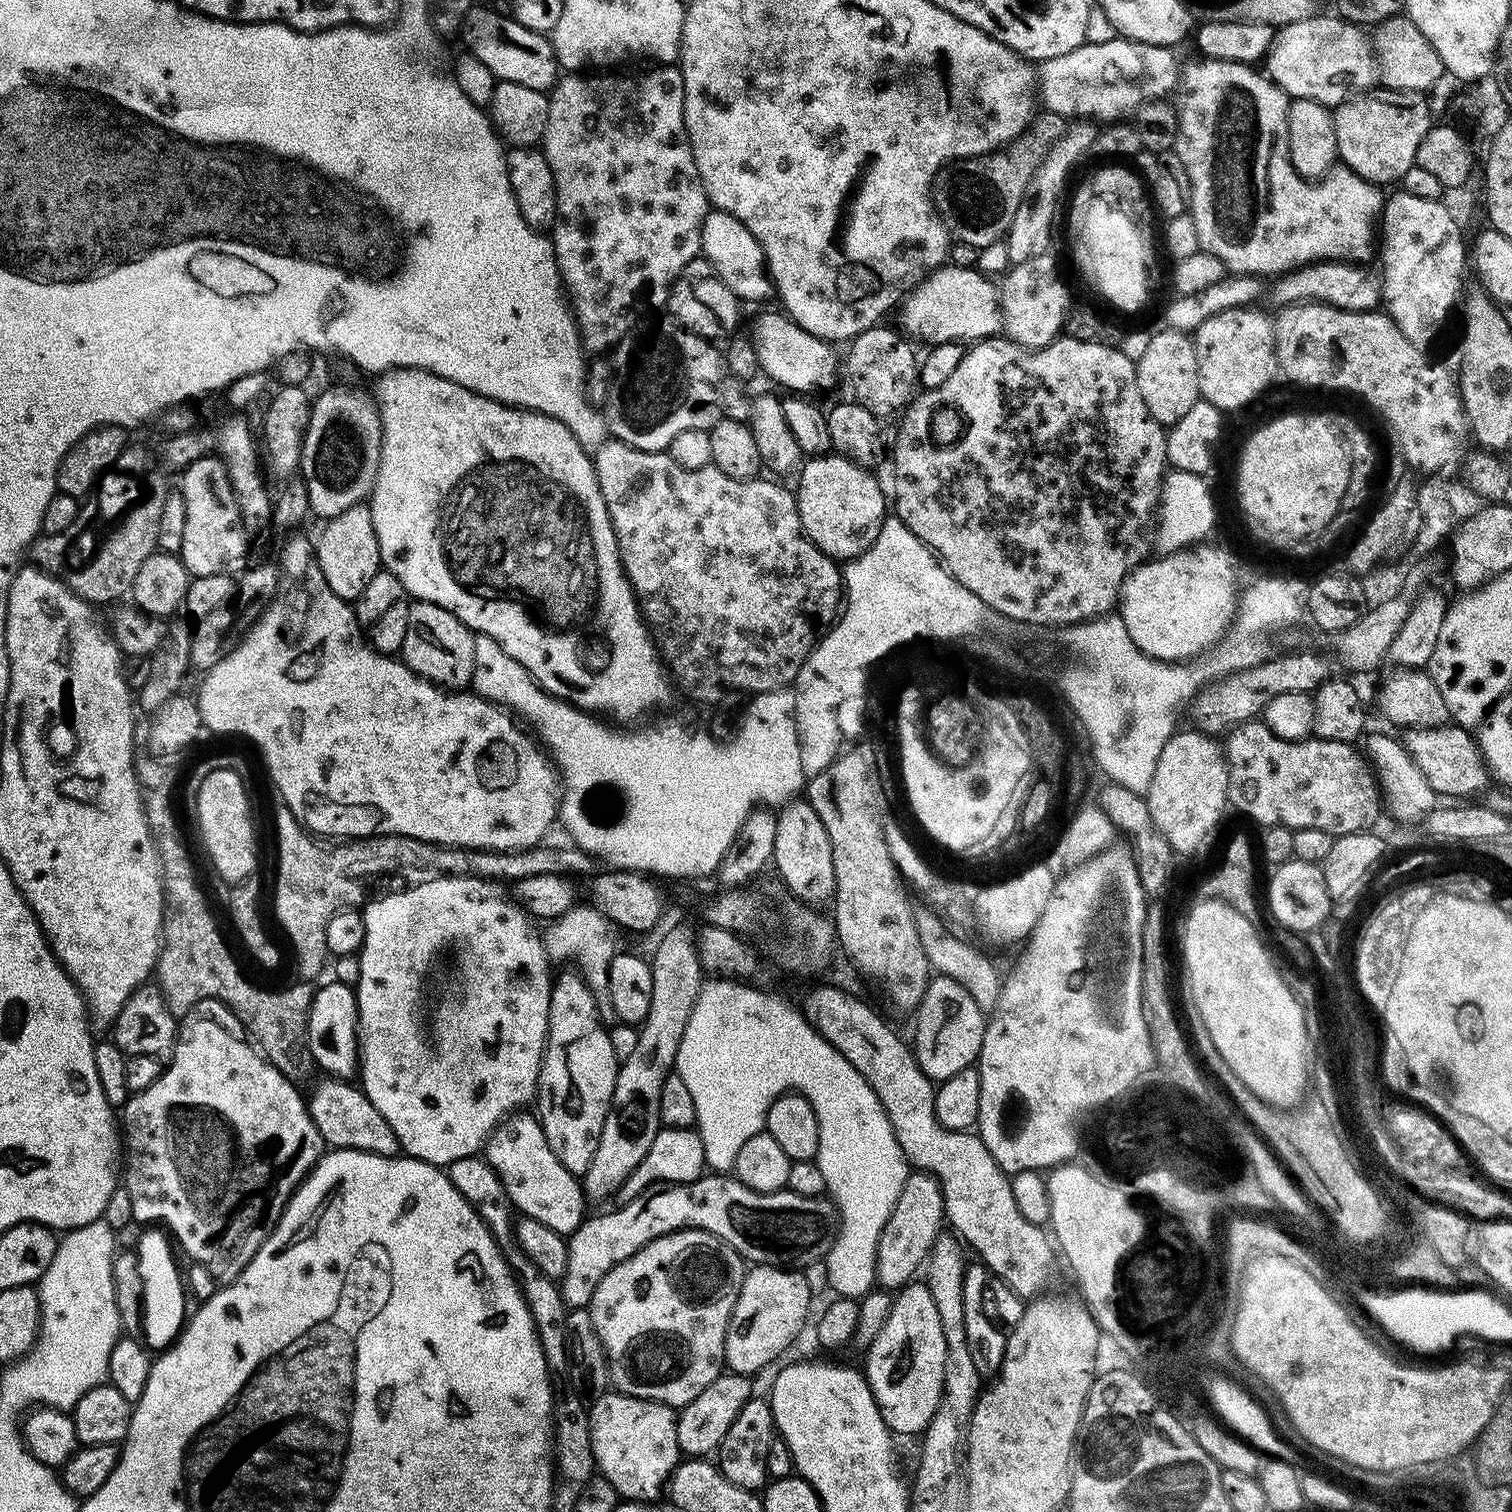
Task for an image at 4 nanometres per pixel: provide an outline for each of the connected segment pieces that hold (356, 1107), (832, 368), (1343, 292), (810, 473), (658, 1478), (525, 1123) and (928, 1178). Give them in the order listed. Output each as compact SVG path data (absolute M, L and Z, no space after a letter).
M344 1078L323 1079L317 1082L312 1097L307 1097L306 1105L321 1141L329 1149L349 1148L379 1156L394 1156L401 1151L400 1140L382 1114L374 1110L374 1104L366 1098L362 1088Z
M783 311L764 312L752 324L750 335L754 350L758 350L761 373L776 384L788 388L792 394L812 394L819 388L828 388L838 376L838 360L832 353L831 343L819 340L814 334L802 330Z
M1326 260L1313 262L1286 272L1273 279L1273 284L1266 292L1266 300L1273 304L1273 309L1289 308L1292 304L1329 304L1347 312L1371 312L1382 304L1381 281L1374 271L1367 272L1367 267L1356 262Z
M835 454L813 455L803 461L799 472L800 485L794 488L798 518L812 545L837 562L850 561L870 550L886 515L884 492L873 473Z
M609 1390L588 1408L590 1422L590 1442L594 1450L599 1475L605 1476L614 1486L617 1494L628 1502L656 1502L666 1492L666 1485L672 1479L672 1472L682 1462L682 1453L678 1446L677 1409L662 1402L646 1398L628 1396L624 1392Z
M520 1110L507 1117L488 1137L482 1155L498 1174L517 1213L542 1222L542 1226L550 1226L555 1232L570 1234L586 1219L586 1197L581 1181L558 1162L554 1150L550 1150L550 1142L546 1142L539 1119L526 1113Z
M913 1171L906 1178L906 1186L902 1186L902 1194L898 1194L898 1202L894 1202L894 1210L878 1238L876 1284L884 1290L899 1290L909 1283L927 1261L938 1238L938 1228L944 1223L944 1195L940 1183L928 1172Z

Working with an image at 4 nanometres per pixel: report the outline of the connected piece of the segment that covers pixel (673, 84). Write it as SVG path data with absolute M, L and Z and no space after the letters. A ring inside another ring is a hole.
M661 64L659 66L648 66L645 72L632 72L629 76L600 76L604 74L564 74L557 79L554 87L548 96L548 117L546 118L546 130L542 141L542 151L546 162L550 162L550 170L554 174L554 186L556 187L556 223L550 229L550 239L556 251L556 261L560 271L560 282L564 286L566 299L575 315L576 323L580 330L584 351L588 354L604 354L613 346L619 344L620 340L651 308L663 309L668 303L668 295L672 293L672 283L682 274L682 270L690 261L697 259L701 255L700 239L702 238L702 226L708 217L710 205L708 195L702 186L702 178L698 174L698 166L694 162L692 147L688 141L688 131L684 125L684 79L676 64Z

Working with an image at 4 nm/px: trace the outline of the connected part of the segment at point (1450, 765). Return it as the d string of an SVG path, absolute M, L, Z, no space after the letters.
M1459 726L1410 728L1403 735L1402 743L1408 757L1416 763L1418 770L1422 770L1422 778L1430 782L1437 797L1476 798L1489 787L1490 773L1484 764L1484 755L1480 752L1477 737L1469 729Z

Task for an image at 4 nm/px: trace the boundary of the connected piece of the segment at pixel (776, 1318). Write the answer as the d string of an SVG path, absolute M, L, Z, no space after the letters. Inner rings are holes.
M753 1267L745 1271L744 1281L740 1283L740 1293L734 1302L732 1317L724 1339L724 1362L729 1373L751 1377L752 1372L760 1372L767 1364L772 1364L792 1343L808 1320L808 1307L814 1304L803 1271L787 1268Z

